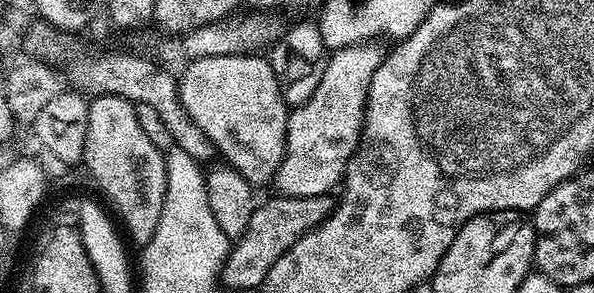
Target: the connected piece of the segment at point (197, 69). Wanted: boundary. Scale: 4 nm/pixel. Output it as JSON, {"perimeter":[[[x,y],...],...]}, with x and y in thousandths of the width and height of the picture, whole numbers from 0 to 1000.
{"perimeter":[[[407,184],[352,191],[320,205],[308,242],[308,259],[300,259],[301,341],[311,365],[311,386],[325,399],[332,440],[352,468],[370,532],[377,529],[380,567],[399,577],[412,618],[426,631],[436,625],[455,628],[473,549],[480,495],[483,491],[483,399],[487,369],[470,328],[470,280],[456,232],[455,198],[441,184]]]}

